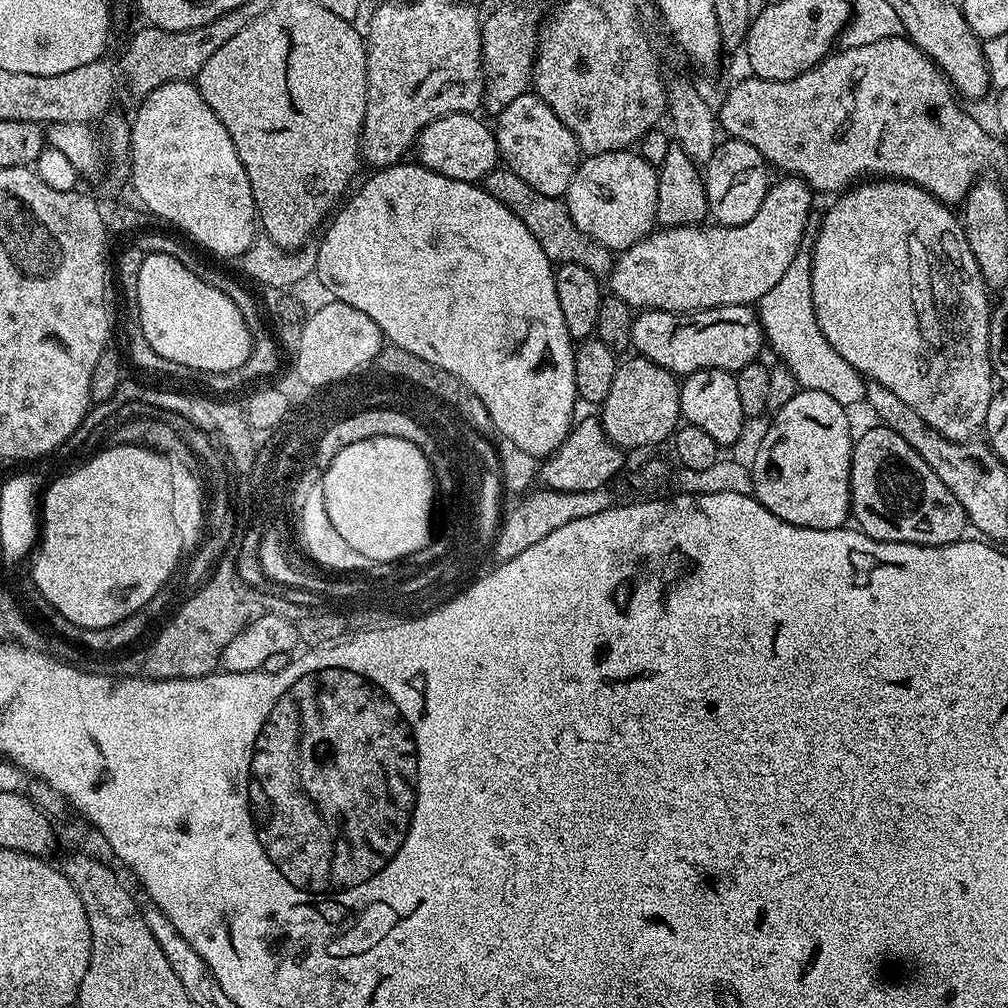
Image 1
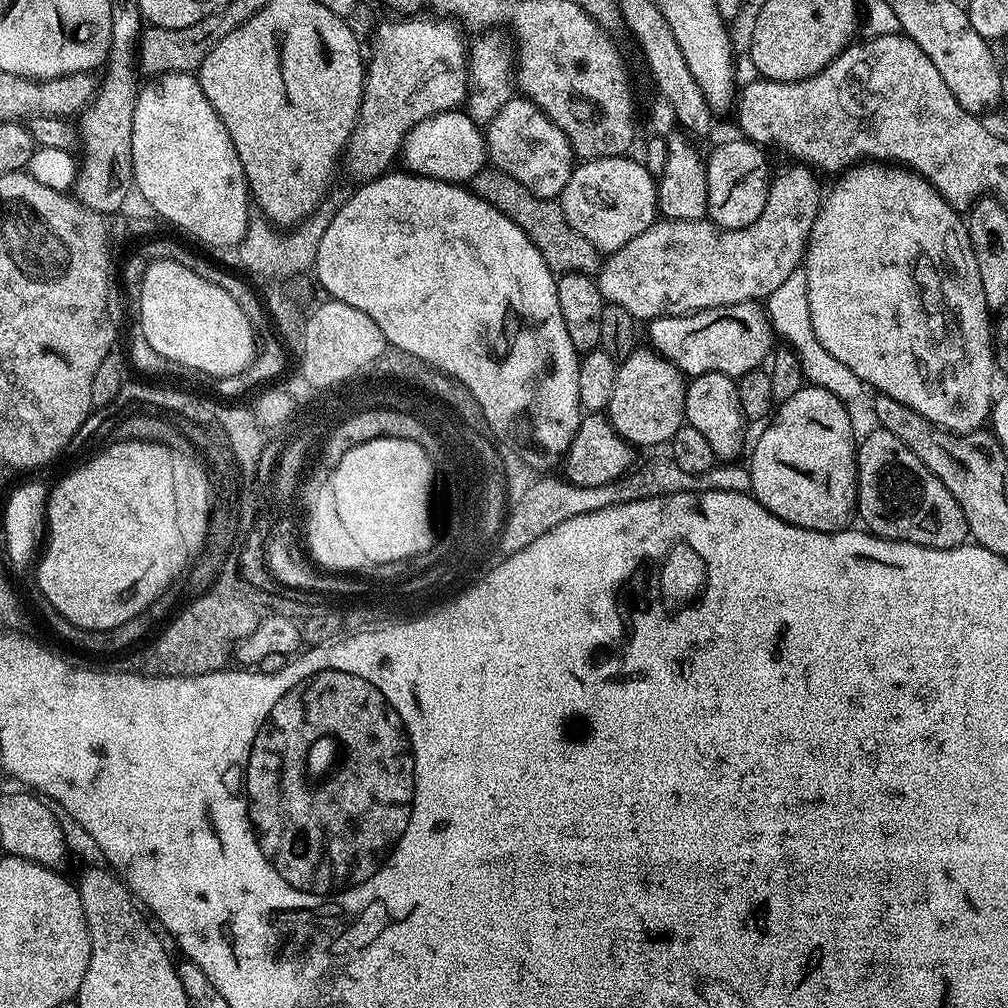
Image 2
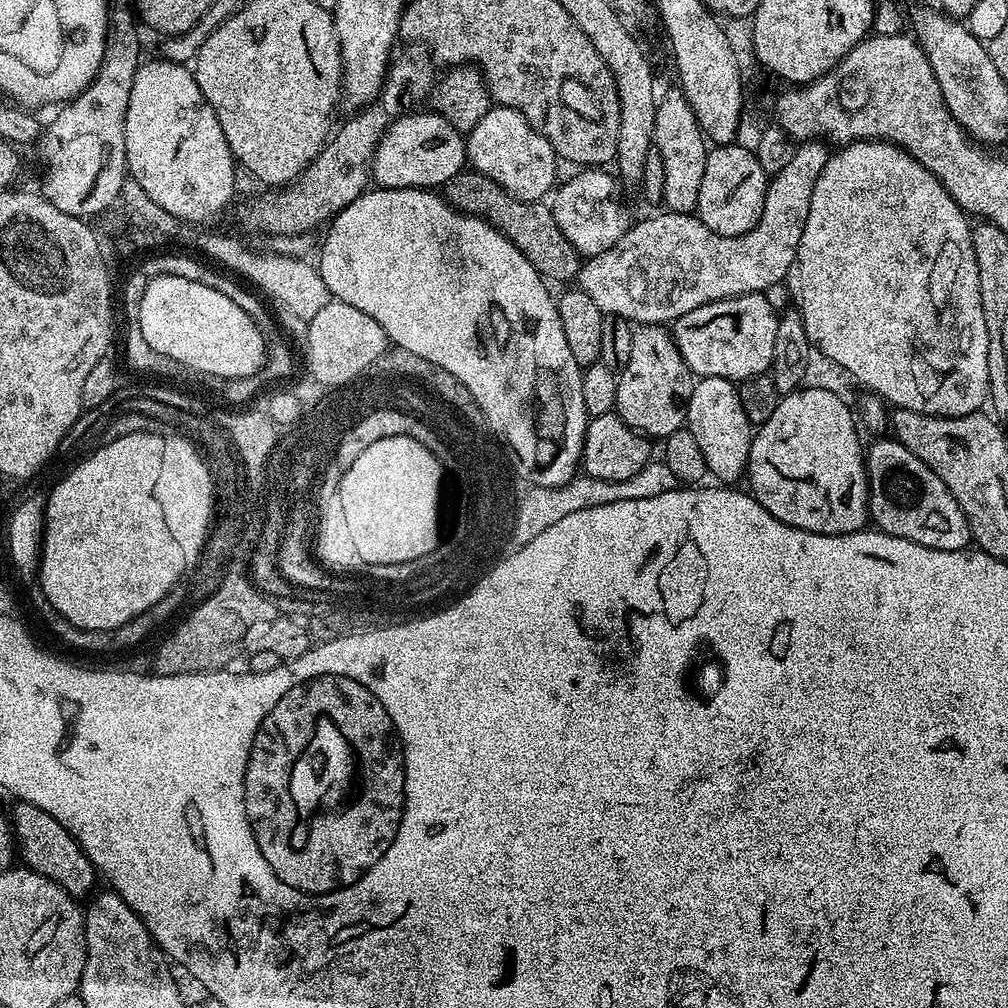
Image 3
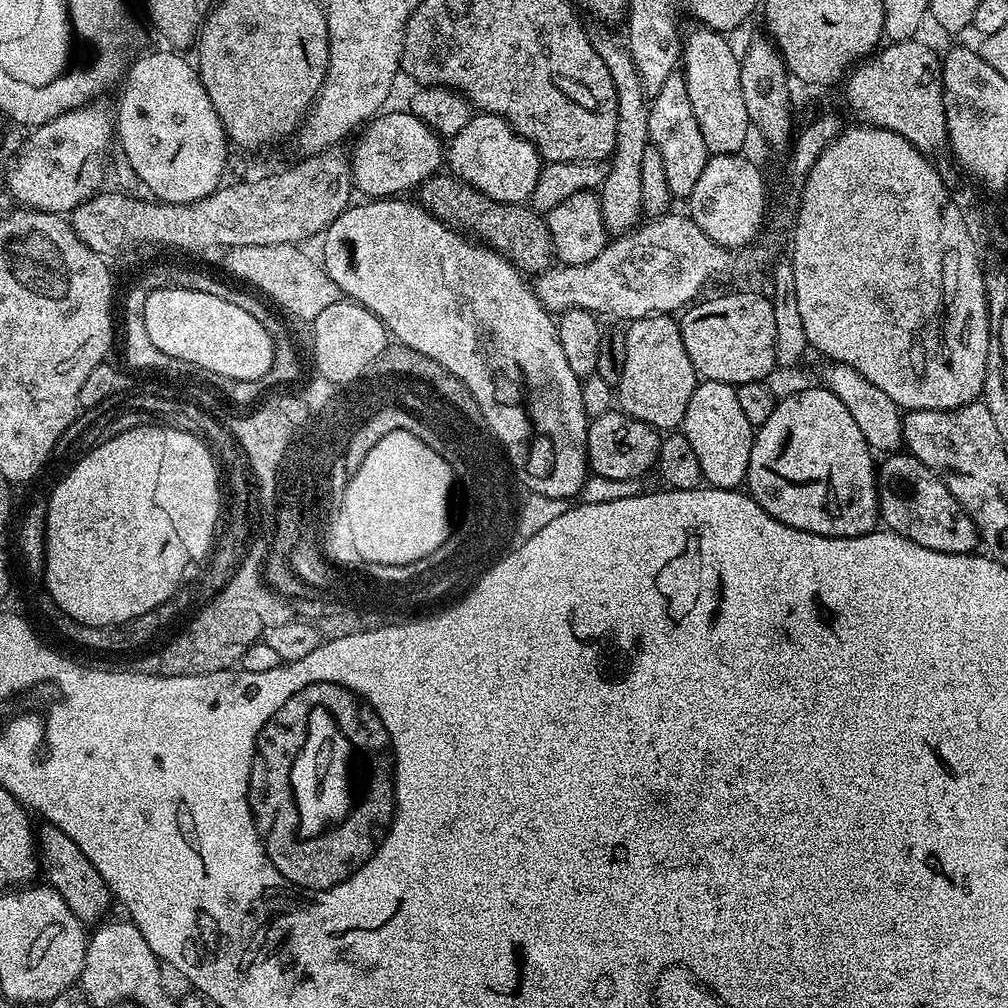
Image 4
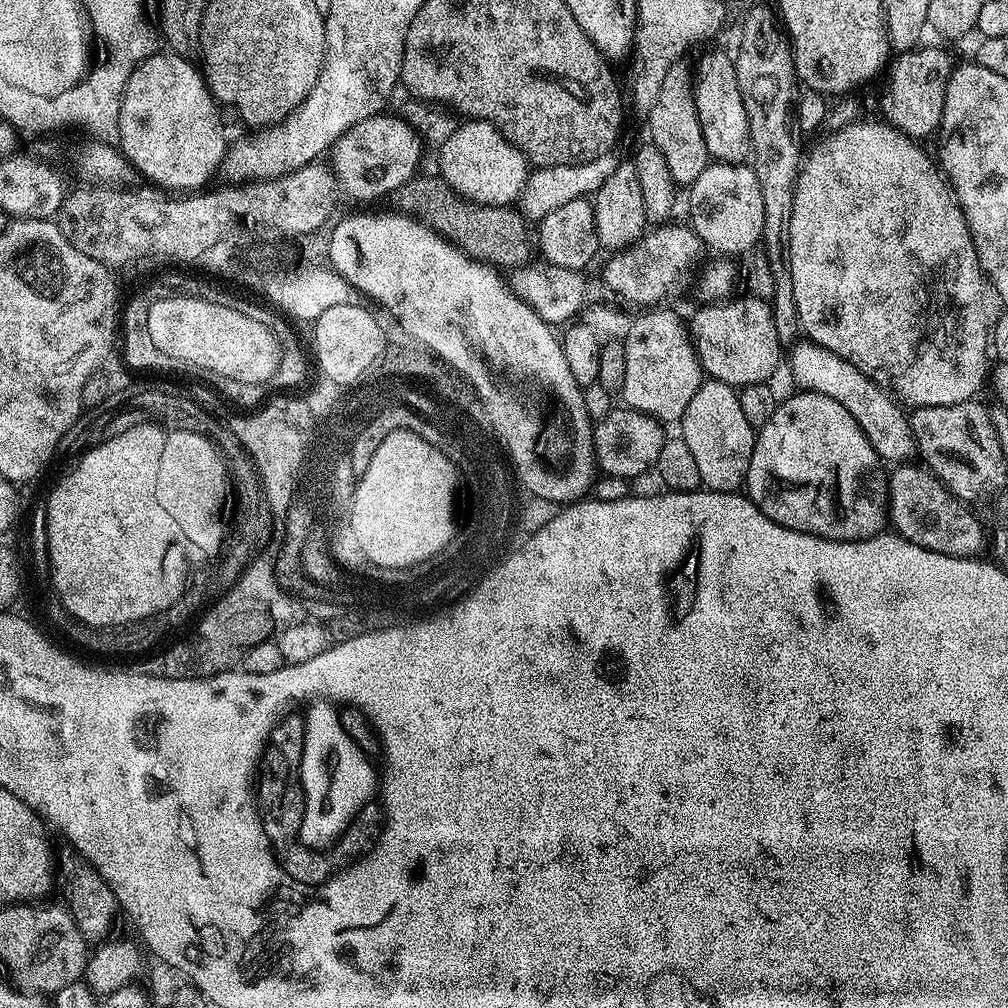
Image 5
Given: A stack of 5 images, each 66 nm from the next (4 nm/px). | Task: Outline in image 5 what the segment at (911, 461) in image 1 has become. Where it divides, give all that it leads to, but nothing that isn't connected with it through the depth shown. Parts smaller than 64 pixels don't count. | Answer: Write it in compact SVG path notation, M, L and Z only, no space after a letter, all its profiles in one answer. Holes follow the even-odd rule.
M901 463L888 476L888 511L890 524L899 535L914 541L926 550L954 558L976 558L984 548L984 528L976 521L969 506L945 487L943 481L927 467L915 468L915 463Z

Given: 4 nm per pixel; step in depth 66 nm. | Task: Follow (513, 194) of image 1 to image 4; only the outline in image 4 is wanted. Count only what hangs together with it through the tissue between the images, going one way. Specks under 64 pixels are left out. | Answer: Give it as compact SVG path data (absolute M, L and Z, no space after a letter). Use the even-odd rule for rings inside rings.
M451 174L428 177L420 185L418 195L420 195L419 203L423 204L433 216L438 217L443 224L483 242L525 273L539 274L553 267L554 253L548 222L535 208L524 204L503 204L488 196L482 196L479 192L461 184Z

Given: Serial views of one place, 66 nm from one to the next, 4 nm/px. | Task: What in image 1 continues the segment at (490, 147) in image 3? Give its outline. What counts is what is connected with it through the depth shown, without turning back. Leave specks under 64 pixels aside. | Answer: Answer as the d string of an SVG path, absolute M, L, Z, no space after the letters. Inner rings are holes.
M525 94L514 98L495 117L494 133L500 151L503 167L509 168L526 186L534 186L538 194L557 198L563 197L580 165L582 153L574 134L546 106L546 102L535 94Z

